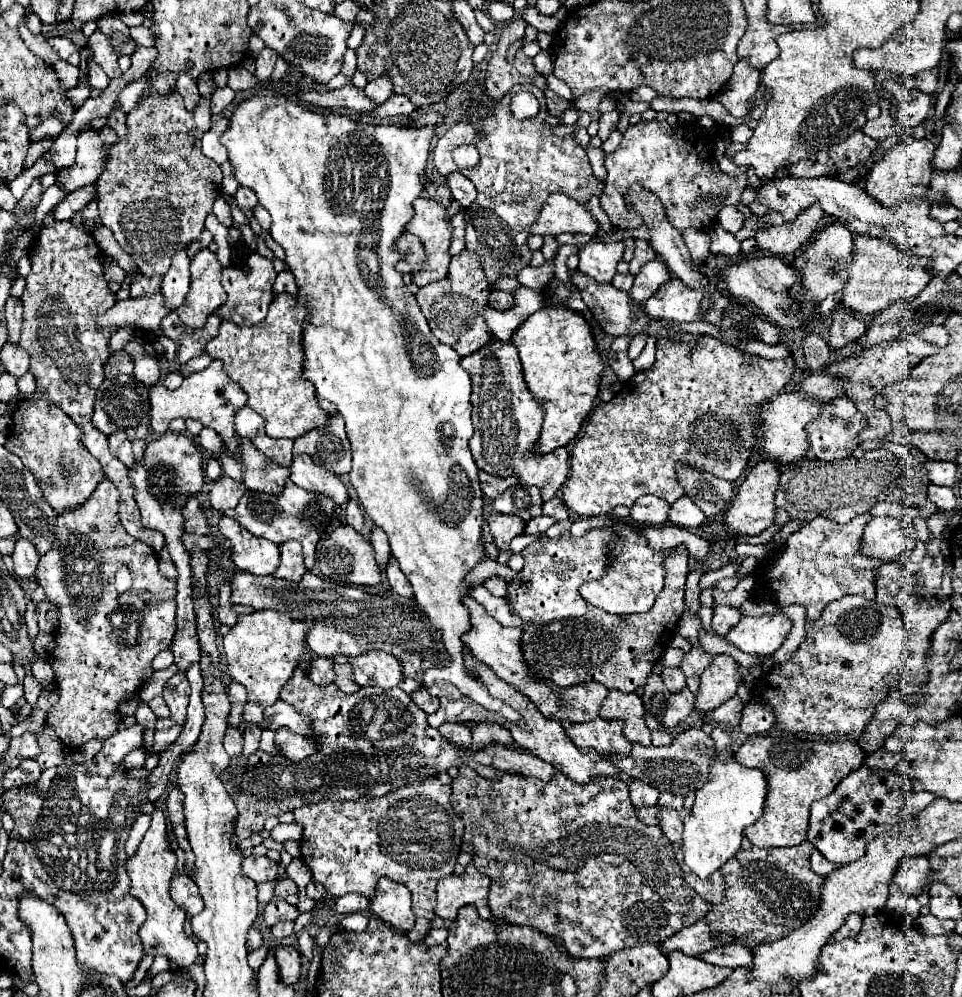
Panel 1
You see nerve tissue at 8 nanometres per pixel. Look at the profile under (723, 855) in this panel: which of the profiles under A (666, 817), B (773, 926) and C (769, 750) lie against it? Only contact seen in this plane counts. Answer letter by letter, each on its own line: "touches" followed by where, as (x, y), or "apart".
A: touches (683, 826)
B: touches (729, 859)
C: touches (765, 793)

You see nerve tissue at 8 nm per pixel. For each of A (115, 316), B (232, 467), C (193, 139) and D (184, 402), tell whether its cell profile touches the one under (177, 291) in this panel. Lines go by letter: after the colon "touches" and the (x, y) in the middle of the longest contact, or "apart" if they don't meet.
A: touches (162, 303)
B: apart
C: touches (171, 259)
D: apart

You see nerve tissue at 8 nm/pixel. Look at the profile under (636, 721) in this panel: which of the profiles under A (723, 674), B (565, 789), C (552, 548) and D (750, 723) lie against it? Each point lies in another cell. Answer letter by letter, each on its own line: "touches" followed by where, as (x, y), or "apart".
A: apart
B: apart
C: touches (621, 690)
D: apart

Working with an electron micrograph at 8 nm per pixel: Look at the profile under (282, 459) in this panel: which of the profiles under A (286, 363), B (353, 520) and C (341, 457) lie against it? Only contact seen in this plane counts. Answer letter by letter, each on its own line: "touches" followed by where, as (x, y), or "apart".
A: touches (275, 438)
B: apart
C: touches (292, 448)

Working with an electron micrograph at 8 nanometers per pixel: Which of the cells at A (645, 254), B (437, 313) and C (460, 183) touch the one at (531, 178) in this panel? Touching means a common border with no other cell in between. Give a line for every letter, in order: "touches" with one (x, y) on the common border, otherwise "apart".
A: apart
B: touches (481, 265)
C: touches (475, 188)

